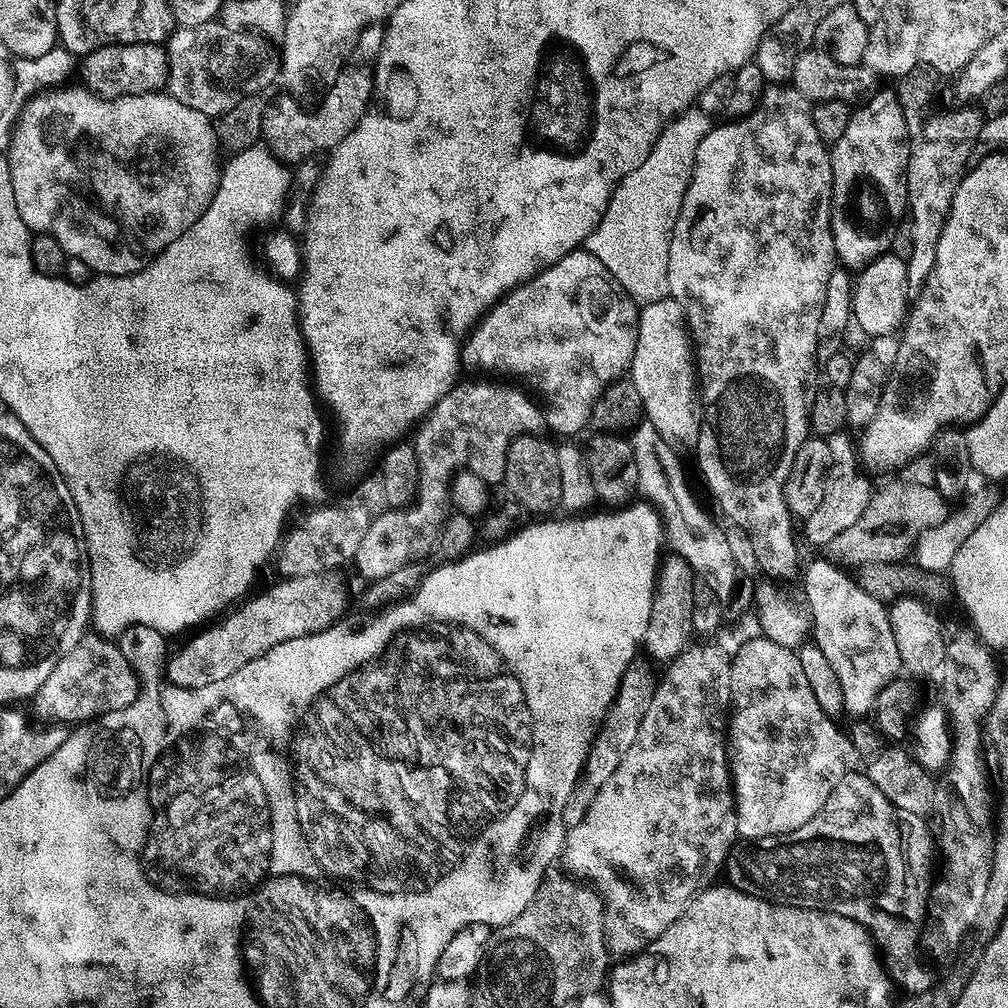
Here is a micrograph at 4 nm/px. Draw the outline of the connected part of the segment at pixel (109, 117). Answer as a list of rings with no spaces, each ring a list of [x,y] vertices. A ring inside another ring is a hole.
[[[167,91],[134,92],[120,94],[117,100],[99,100],[88,92],[68,92],[60,100],[56,113],[48,120],[48,104],[44,100],[37,99],[32,112],[28,112],[16,124],[12,132],[12,141],[8,144],[8,169],[10,170],[10,182],[14,186],[14,202],[18,202],[18,214],[22,222],[33,233],[52,235],[64,247],[68,256],[82,258],[93,273],[100,276],[127,276],[129,272],[141,267],[145,258],[151,258],[161,252],[174,238],[178,238],[203,214],[210,206],[214,194],[218,190],[220,170],[222,167],[222,149],[216,139],[216,129],[213,121],[191,104],[180,100],[176,96],[167,96]]]

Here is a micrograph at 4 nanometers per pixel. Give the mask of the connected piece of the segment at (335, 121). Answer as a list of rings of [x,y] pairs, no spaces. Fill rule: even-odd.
[[[345,63],[335,80],[327,85],[323,93],[324,101],[313,112],[307,112],[299,99],[284,94],[277,104],[269,103],[264,109],[262,130],[260,135],[268,151],[274,153],[279,160],[304,160],[315,152],[321,154],[336,148],[346,134],[356,125],[357,120],[368,107],[372,96],[373,65]]]

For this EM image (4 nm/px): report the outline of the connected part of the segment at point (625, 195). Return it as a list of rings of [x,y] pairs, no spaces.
[[[696,106],[674,117],[658,134],[650,154],[646,154],[646,162],[642,162],[638,170],[630,170],[630,174],[626,174],[626,178],[622,178],[620,185],[612,191],[606,210],[600,214],[600,221],[596,223],[596,229],[587,238],[587,251],[594,258],[598,258],[604,271],[614,281],[615,287],[629,301],[637,300],[637,305],[643,306],[668,296],[668,259],[674,222],[682,210],[682,198],[692,177],[698,142],[702,142],[702,138],[706,138],[706,134],[713,127],[713,117]]]

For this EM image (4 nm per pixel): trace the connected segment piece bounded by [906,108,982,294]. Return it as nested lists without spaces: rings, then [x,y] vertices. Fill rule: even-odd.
[[[964,108],[961,112],[952,112],[945,120],[936,120],[933,124],[928,124],[924,128],[924,137],[920,141],[913,143],[908,157],[908,206],[907,211],[912,212],[912,236],[918,243],[906,253],[906,274],[909,293],[919,293],[925,279],[930,274],[934,266],[936,257],[935,243],[940,237],[940,231],[944,225],[944,217],[948,215],[954,194],[958,190],[960,180],[964,177],[966,169],[969,167],[968,155],[972,149],[972,141],[975,140],[982,123],[982,116],[979,116],[972,108]]]

